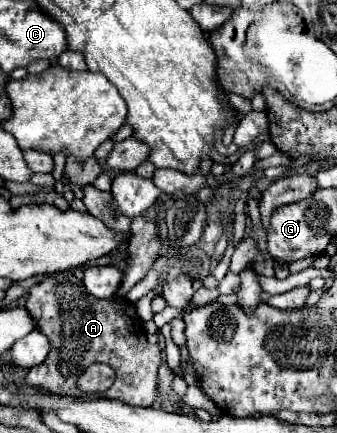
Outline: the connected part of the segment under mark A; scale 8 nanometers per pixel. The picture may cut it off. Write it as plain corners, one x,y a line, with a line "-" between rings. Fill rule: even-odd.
72,273
48,275
42,283
30,287
26,309
36,321
36,327
50,339
50,353
44,363
32,367
26,381
34,387
44,387
58,395
82,399
76,389
78,377
90,363
106,363
116,371
114,399
134,405
152,407
158,399
158,369
164,363
160,345
146,341
142,321
130,313
132,303
126,297
96,299
86,293
80,279

